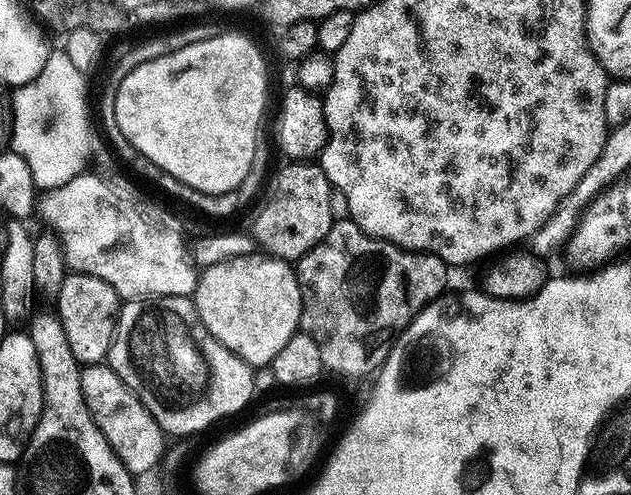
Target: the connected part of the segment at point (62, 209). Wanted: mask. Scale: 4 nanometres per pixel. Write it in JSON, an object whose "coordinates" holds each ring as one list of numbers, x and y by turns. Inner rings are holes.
{"coordinates":[[91,173,78,174,69,180,69,184,46,191,37,202,38,213,43,213,46,225,55,231,63,244,68,271,105,280,105,284,115,289,123,300,186,298,194,295,200,271,189,246,179,246,183,238,175,238,175,234,167,234,167,230,147,226,147,222,143,222,143,218,139,218,131,206,123,206,123,202,117,201,116,187,111,187,105,179]]}

